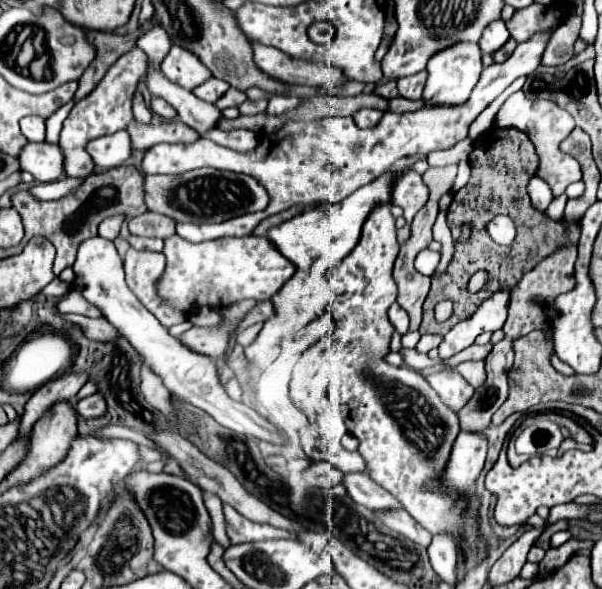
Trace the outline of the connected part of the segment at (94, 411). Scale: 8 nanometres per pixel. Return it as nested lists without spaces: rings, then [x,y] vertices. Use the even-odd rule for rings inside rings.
[[[100,392],[92,394],[92,396],[86,396],[82,400],[78,400],[76,404],[76,410],[80,416],[84,418],[100,418],[106,414],[106,402],[104,402],[104,396]]]

